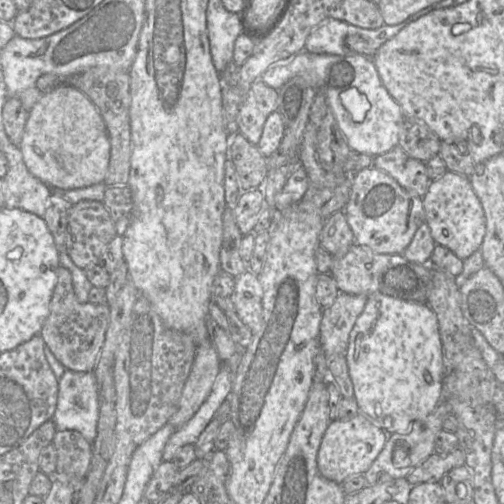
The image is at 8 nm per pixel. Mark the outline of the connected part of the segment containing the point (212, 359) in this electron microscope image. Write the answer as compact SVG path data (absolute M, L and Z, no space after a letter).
M210 341L196 346L189 376L184 384L177 411L168 423L182 427L197 412L212 390L222 363Z

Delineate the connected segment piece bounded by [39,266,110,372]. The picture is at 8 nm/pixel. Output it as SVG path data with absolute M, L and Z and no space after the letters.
M60 266L57 276L49 304L49 314L39 335L65 369L93 372L105 341L110 317L109 305L81 303L74 293L69 270Z

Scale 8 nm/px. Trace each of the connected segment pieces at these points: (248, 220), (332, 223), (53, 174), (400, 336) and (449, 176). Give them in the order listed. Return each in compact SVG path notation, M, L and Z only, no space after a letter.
M261 188L245 191L232 209L236 224L242 235L253 232L262 210L265 208L263 190Z
M337 211L325 220L319 235L320 247L333 256L342 256L354 243L354 235L344 211Z
M69 84L44 92L29 111L19 148L29 172L52 189L100 184L108 171L110 140L105 123L91 100Z
M382 293L367 296L364 310L350 332L345 359L359 412L380 426L387 434L405 433L415 421L430 414L441 401L445 374L442 342L437 316L428 304L407 301Z
M447 171L430 182L427 193L422 197L422 203L425 222L436 245L448 248L461 260L481 248L486 233L486 217L467 176Z

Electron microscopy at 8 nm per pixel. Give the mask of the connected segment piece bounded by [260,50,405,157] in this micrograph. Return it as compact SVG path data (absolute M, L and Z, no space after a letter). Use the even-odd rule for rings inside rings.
M303 50L287 65L272 65L260 81L278 90L294 76L301 76L317 91L324 92L327 106L351 151L376 157L398 146L405 117L399 104L383 86L371 57L357 53L345 56L313 54Z

